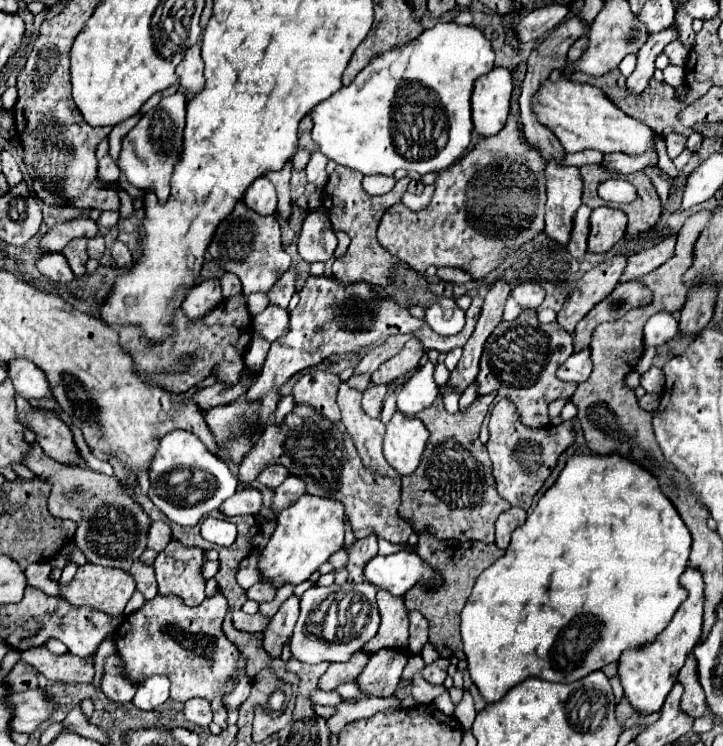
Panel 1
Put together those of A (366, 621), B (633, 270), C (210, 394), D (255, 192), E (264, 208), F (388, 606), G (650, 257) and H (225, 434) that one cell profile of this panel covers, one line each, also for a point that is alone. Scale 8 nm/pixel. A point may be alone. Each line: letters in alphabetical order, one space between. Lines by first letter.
A
B G
C
D E
F
H

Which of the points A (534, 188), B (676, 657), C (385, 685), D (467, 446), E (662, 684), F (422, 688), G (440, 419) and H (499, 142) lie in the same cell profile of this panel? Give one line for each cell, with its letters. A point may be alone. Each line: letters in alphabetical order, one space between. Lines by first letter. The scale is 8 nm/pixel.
A H
B E
C
D G
F

